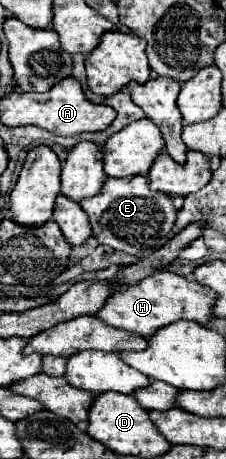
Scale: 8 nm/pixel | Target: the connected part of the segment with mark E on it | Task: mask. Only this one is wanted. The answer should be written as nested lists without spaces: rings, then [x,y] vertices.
[[[126,176],[126,178],[106,178],[100,194],[84,198],[80,202],[82,210],[88,214],[94,238],[114,250],[146,256],[152,250],[158,250],[166,240],[176,222],[176,208],[168,194],[156,194],[150,190],[144,176]]]

